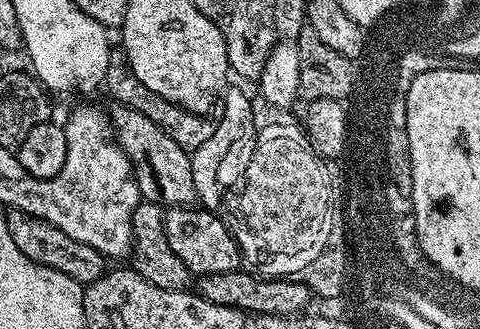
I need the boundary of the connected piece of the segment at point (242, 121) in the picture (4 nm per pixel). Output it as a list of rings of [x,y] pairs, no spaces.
[[[230,86],[224,92],[221,107],[221,120],[218,118],[213,125],[213,132],[199,149],[191,155],[191,177],[195,177],[195,193],[197,203],[206,211],[216,212],[222,206],[223,200],[227,195],[223,173],[228,165],[235,147],[245,142],[246,145],[252,144],[258,131],[253,120],[253,99],[245,96],[239,88]]]

